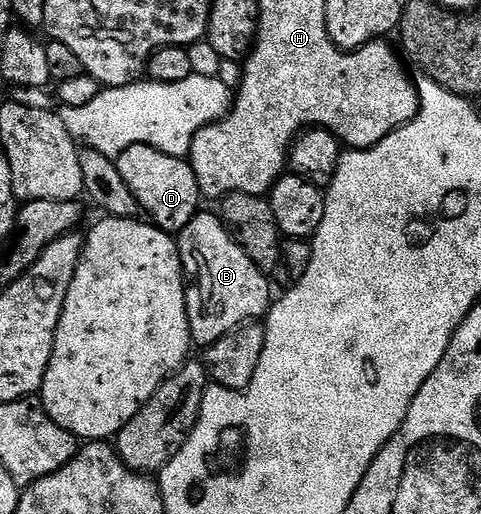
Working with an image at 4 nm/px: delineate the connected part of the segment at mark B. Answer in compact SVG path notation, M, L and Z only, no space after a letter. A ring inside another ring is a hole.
M199 211L176 238L185 271L187 319L194 342L204 347L246 323L256 322L268 314L270 278L261 272L235 243L229 228L216 212Z

